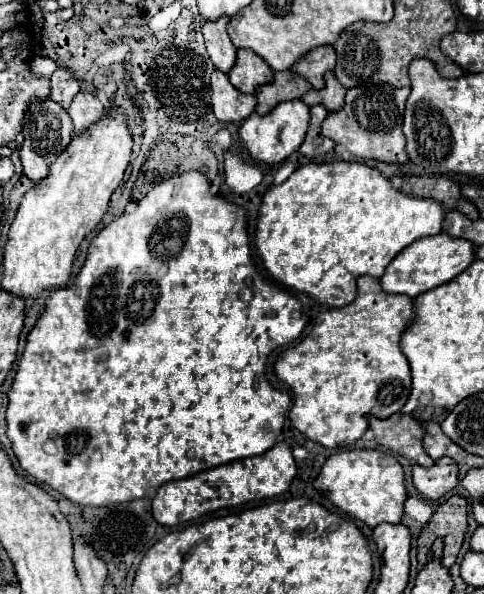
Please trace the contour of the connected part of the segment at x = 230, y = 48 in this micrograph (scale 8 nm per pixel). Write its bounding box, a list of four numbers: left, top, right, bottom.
[202,17,236,73]

